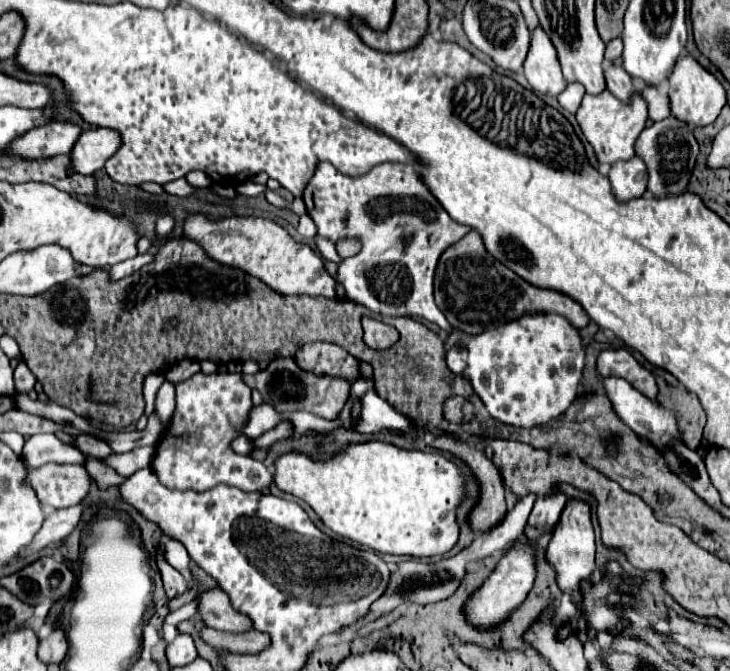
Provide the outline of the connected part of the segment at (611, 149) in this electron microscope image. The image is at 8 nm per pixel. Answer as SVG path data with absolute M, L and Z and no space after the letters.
M609 89L601 91L599 95L585 93L579 109L577 109L577 121L587 137L587 141L593 145L599 163L615 163L615 161L627 161L635 155L635 141L639 133L647 125L647 101L641 97L639 91L635 91L629 99L629 103L619 101Z

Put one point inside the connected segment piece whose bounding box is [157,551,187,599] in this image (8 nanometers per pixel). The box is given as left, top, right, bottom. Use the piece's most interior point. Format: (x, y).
(174, 582)

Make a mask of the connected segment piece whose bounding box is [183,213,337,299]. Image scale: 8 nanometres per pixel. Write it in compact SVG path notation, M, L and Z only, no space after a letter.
M201 213L187 215L183 225L185 237L197 241L207 257L213 261L243 269L245 273L261 279L271 289L281 295L311 295L311 297L327 297L337 299L335 279L325 271L323 259L315 255L315 251L297 243L279 223L263 217L223 217L213 221Z

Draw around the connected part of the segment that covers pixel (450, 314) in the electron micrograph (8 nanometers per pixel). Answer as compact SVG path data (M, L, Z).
M469 231L467 237L451 245L441 255L435 273L435 303L439 303L451 327L461 329L469 335L497 329L527 313L559 313L577 329L589 323L587 313L577 301L559 291L541 289L523 281L517 273L513 273L491 253L487 253L477 231Z

